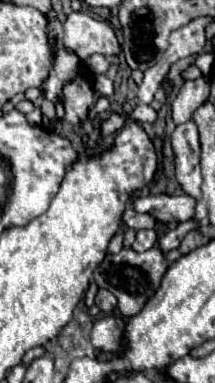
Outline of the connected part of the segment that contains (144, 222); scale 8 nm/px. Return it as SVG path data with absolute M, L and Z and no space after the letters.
M132 206L126 208L124 216L122 216L122 222L132 228L132 230L142 230L142 228L154 228L156 226L156 220L150 216L150 214L138 214Z

